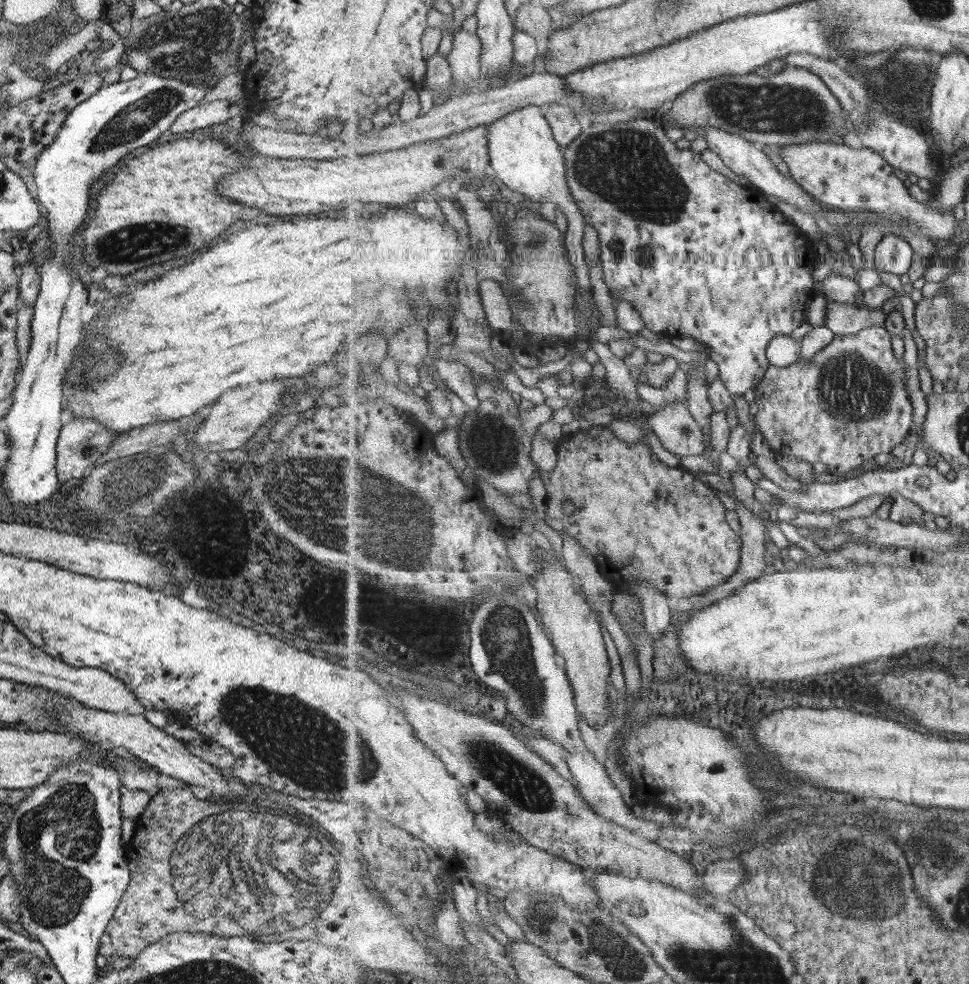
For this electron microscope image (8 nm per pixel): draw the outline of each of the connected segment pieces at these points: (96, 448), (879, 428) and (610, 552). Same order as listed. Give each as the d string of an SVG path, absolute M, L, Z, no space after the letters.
M65 419L58 432L56 440L56 478L60 485L68 484L70 481L78 481L86 475L86 470L92 468L92 464L101 457L103 452L109 450L110 444L119 434L110 431L107 427L97 424L95 420Z
M872 326L855 334L835 335L834 340L823 350L820 350L818 355L815 355L810 361L800 357L797 362L790 364L788 367L770 365L763 380L753 389L753 393L756 398L756 404L758 405L758 413L755 416L756 423L776 456L783 457L790 455L798 457L809 462L811 465L821 462L827 465L827 468L833 473L851 475L868 466L874 466L873 459L877 454L893 452L909 436L909 430L911 430L911 424L913 424L913 402L911 402L909 392L905 388L907 386L905 384L905 362L903 362L903 359L899 360L895 354L892 335L883 326Z
M592 427L584 431L585 437L583 440L577 440L577 436L567 439L564 444L557 445L557 455L558 464L549 473L544 474L543 482L545 483L547 489L547 508L544 518L547 523L561 536L566 533L568 536L572 537L576 542L582 545L582 548L593 557L597 567L601 574L609 581L611 581L616 587L621 589L623 593L629 596L637 596L636 590L638 590L638 581L650 582L654 584L656 588L662 591L662 593L673 598L679 597L689 597L703 595L708 590L713 589L715 586L721 586L725 584L728 579L738 571L740 560L742 559L742 546L743 541L740 534L735 534L735 530L729 526L729 522L725 520L725 504L721 502L721 498L717 496L717 490L705 482L701 482L699 478L695 478L693 474L689 471L685 471L683 468L678 466L669 467L663 464L657 456L651 451L649 446L644 440L639 440L636 443L627 444L627 442L622 442L615 437L615 434L608 430L607 427Z

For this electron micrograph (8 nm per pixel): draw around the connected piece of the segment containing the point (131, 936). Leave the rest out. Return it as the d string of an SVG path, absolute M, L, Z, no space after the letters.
M188 786L182 788L160 789L155 793L144 808L144 811L135 818L132 837L127 846L127 861L129 869L129 883L121 896L119 905L113 912L109 923L104 928L97 943L97 954L109 960L117 957L128 957L133 960L147 947L159 941L166 934L172 932L203 932L216 936L249 936L251 940L257 940L262 944L291 941L312 941L319 943L319 920L317 916L317 904L265 904L265 892L275 892L277 884L263 884L263 888L249 888L249 876L265 876L265 860L275 860L275 816L265 814L265 811L255 810L262 802L253 797L241 799L206 798L198 800Z

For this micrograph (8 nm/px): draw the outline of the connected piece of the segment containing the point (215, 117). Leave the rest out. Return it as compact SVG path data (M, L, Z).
M226 99L209 101L201 105L195 105L189 110L183 111L168 128L168 134L187 134L202 128L207 130L212 124L225 122L229 118L229 106Z

